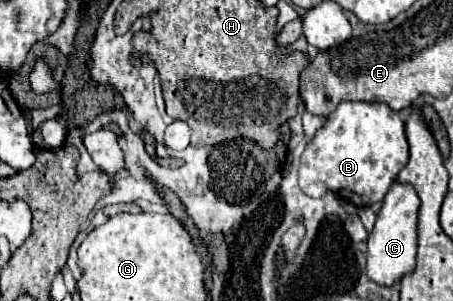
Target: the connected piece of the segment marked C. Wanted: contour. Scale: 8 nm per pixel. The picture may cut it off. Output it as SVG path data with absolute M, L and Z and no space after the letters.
M392 181L388 193L382 199L382 209L378 213L374 231L368 237L368 277L378 285L396 285L406 273L414 269L416 263L416 225L418 225L420 199L412 185Z

